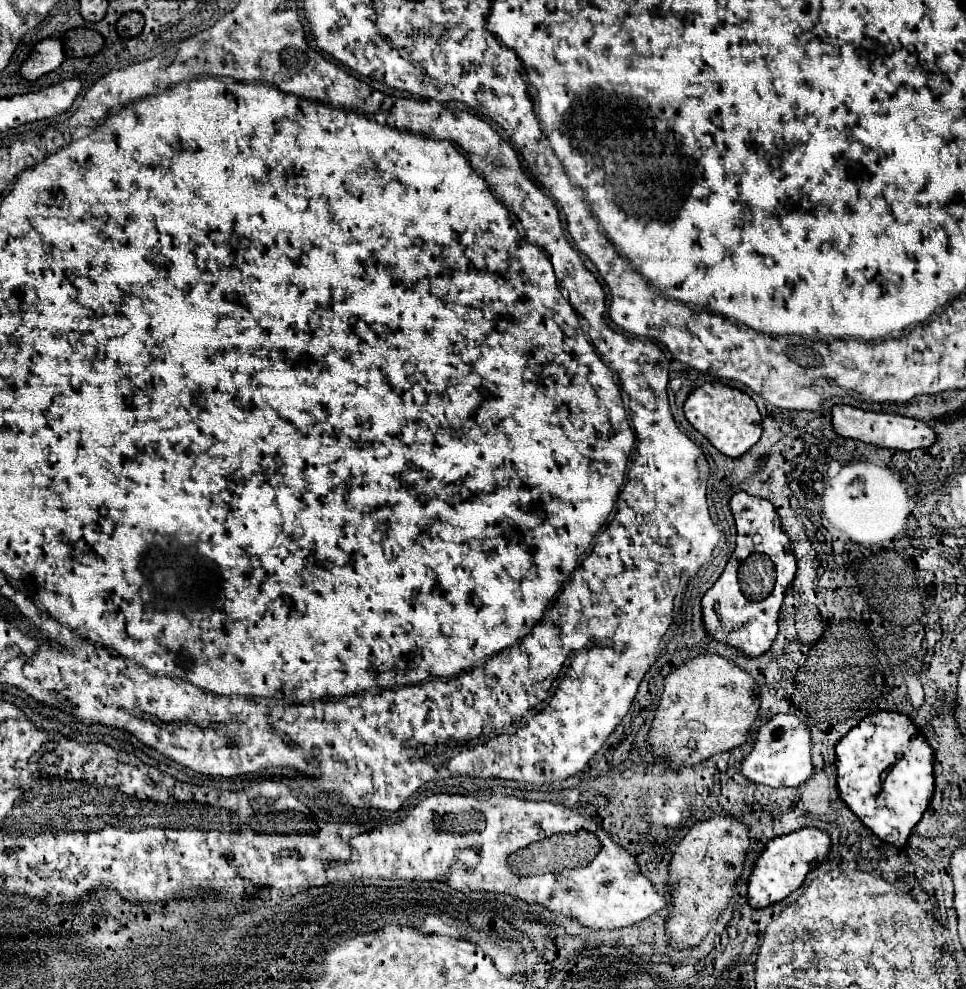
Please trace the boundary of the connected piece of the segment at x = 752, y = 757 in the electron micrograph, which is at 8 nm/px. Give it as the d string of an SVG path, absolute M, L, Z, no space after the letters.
M774 715L768 723L758 729L752 751L744 757L740 765L742 775L766 787L796 787L802 785L812 775L810 759L810 729L796 715Z

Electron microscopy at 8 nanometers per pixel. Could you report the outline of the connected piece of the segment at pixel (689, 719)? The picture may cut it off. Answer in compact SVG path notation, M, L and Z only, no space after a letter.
M708 655L708 657L696 657L688 661L686 665L674 669L666 679L664 679L664 693L658 701L652 727L648 731L646 743L656 759L666 761L670 767L680 767L680 765L696 765L706 759L710 759L716 753L730 751L748 739L748 729L756 721L758 713L758 699L756 699L756 683L754 679L736 667L732 661L718 657L718 655Z

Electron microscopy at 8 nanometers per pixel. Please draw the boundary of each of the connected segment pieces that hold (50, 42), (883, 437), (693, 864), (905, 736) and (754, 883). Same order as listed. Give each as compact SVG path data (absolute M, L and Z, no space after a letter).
M48 37L48 39L34 45L28 59L20 67L20 75L28 81L34 81L40 75L50 73L56 67L60 67L62 61L64 61L64 51L62 51L60 39Z
M834 405L832 407L832 427L840 437L864 441L870 445L886 447L886 449L900 449L900 451L912 451L912 449L924 449L930 447L936 439L936 433L932 427L928 427L922 421L902 417L902 415L890 415L890 413L874 413L874 411L862 411L848 405Z
M712 817L708 821L700 821L678 843L670 859L668 867L670 873L666 881L672 913L668 913L664 927L668 945L672 949L696 947L716 925L730 897L734 895L734 883L742 873L742 863L748 845L750 845L748 827L734 817Z
M880 711L862 719L836 745L838 795L882 841L904 847L932 799L932 749L902 713Z
M814 827L794 831L766 843L748 877L748 905L752 909L764 909L768 905L786 899L792 891L796 891L804 883L806 875L826 859L828 845L830 845L828 835L824 835L824 831Z

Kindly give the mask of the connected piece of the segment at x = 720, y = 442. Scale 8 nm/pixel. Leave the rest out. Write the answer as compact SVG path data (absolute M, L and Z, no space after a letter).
M704 383L702 387L696 387L684 403L684 415L696 431L700 431L720 453L728 457L740 457L756 445L762 435L762 417L750 395L722 383Z

